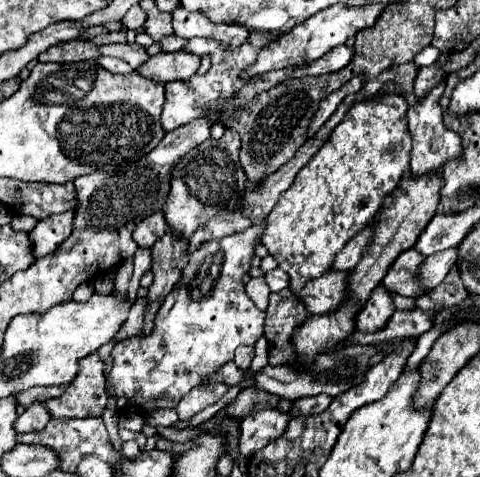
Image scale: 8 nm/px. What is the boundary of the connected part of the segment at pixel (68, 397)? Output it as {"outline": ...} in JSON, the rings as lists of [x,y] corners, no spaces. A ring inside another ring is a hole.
{"outline":[[[98,352],[80,360],[80,372],[74,382],[66,388],[60,398],[46,400],[44,406],[52,418],[88,418],[102,416],[108,396],[106,396],[104,362]]]}

